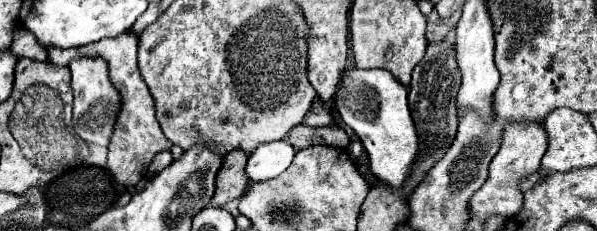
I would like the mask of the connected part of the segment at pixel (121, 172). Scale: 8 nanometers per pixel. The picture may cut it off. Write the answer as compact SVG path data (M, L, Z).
M121 34L117 38L103 38L99 42L79 46L79 48L55 48L47 46L49 62L57 66L67 66L79 56L89 56L89 58L103 58L109 68L109 78L117 92L121 94L121 110L113 128L113 136L108 145L108 158L106 168L113 178L123 186L135 186L141 178L147 176L149 164L155 158L155 154L169 150L173 144L165 138L159 122L155 120L155 106L153 98L149 94L147 84L143 82L139 68L137 68L137 38L133 34Z

